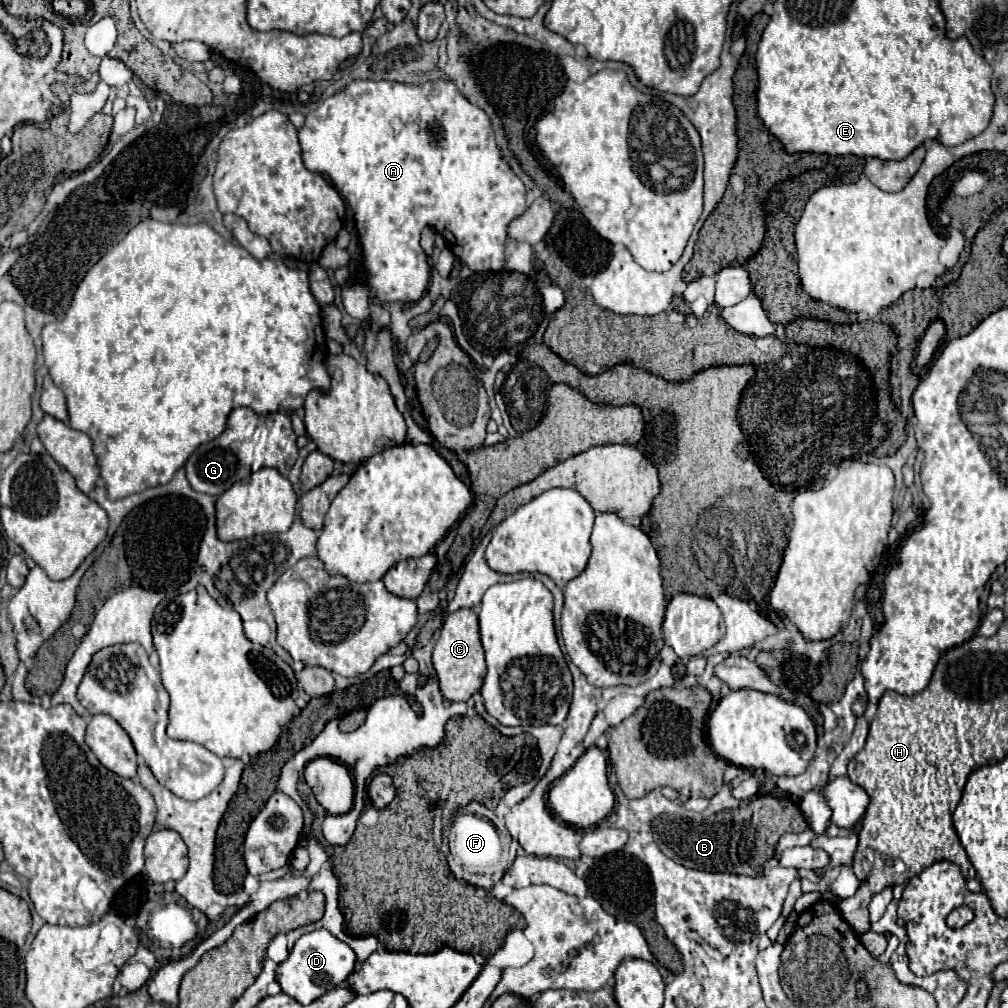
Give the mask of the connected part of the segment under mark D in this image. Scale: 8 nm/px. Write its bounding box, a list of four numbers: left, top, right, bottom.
[276,928,356,1004]

